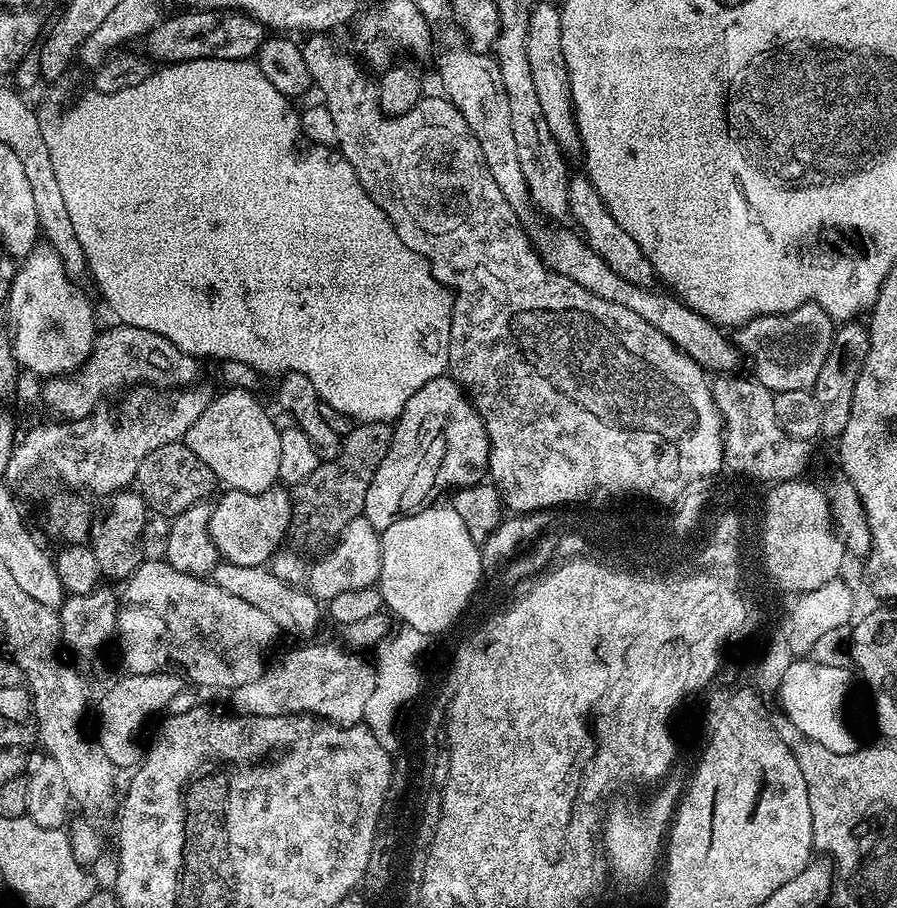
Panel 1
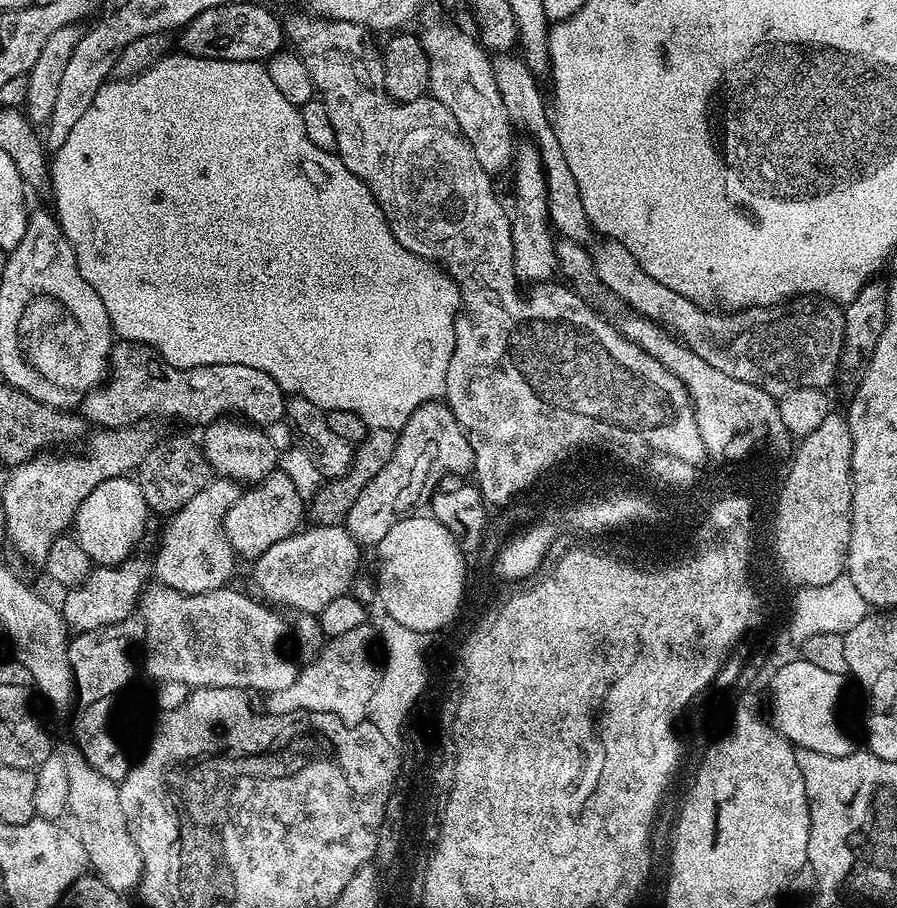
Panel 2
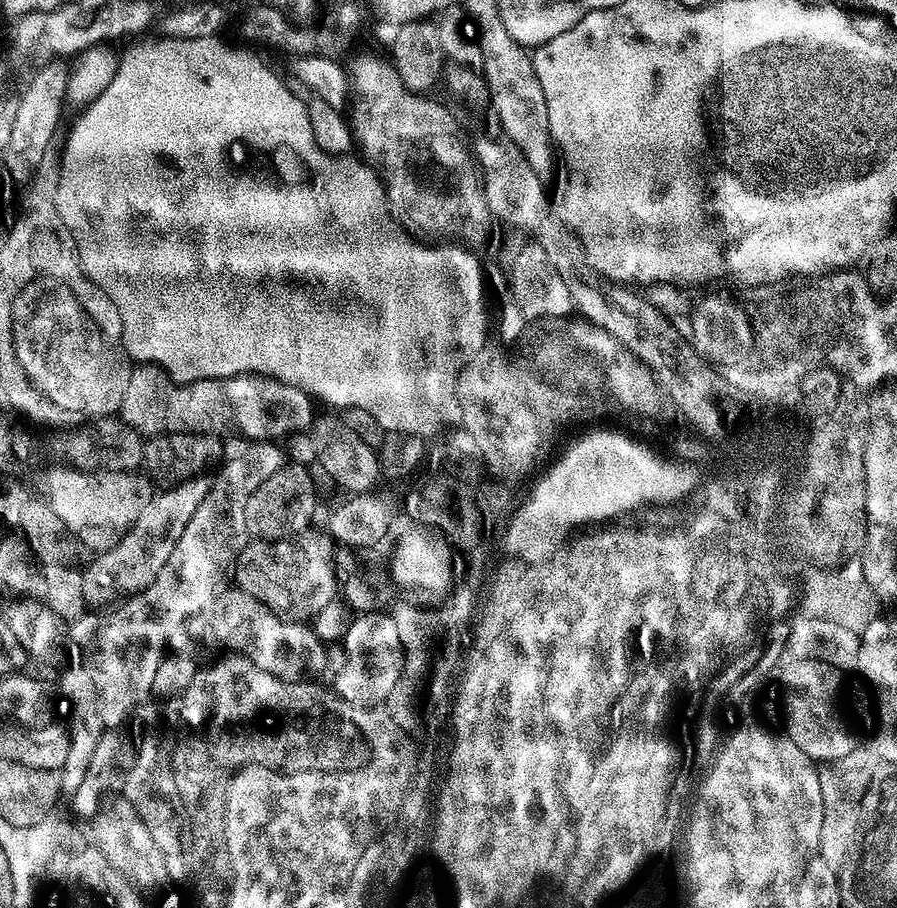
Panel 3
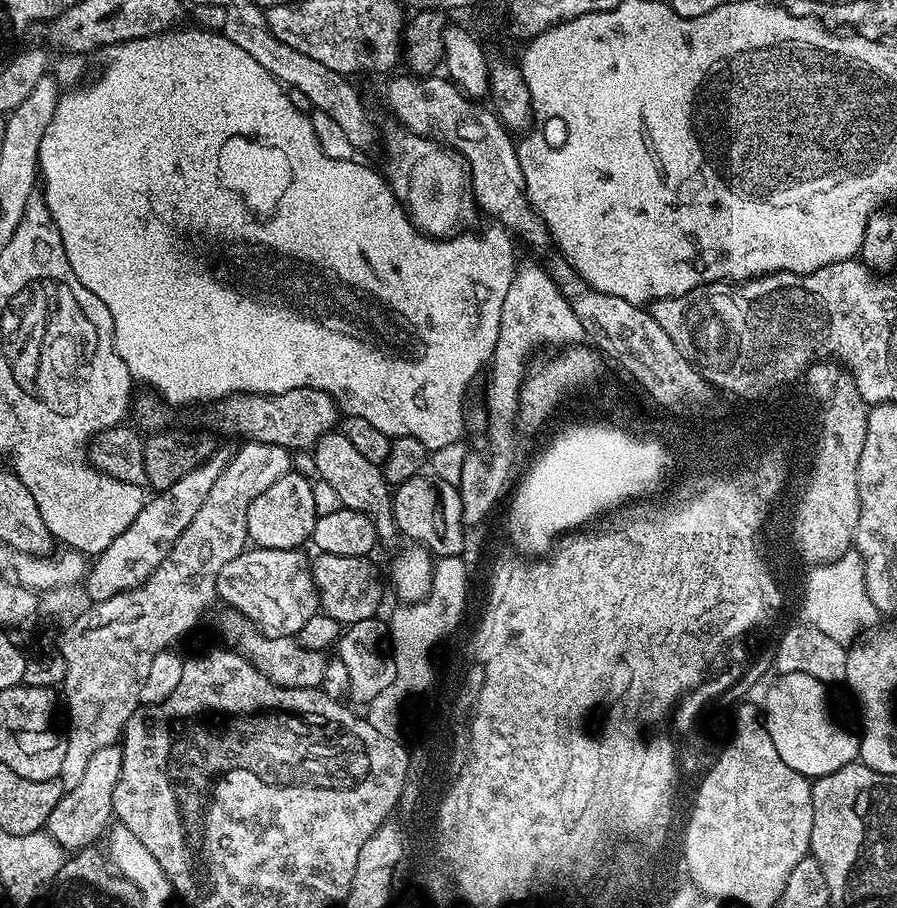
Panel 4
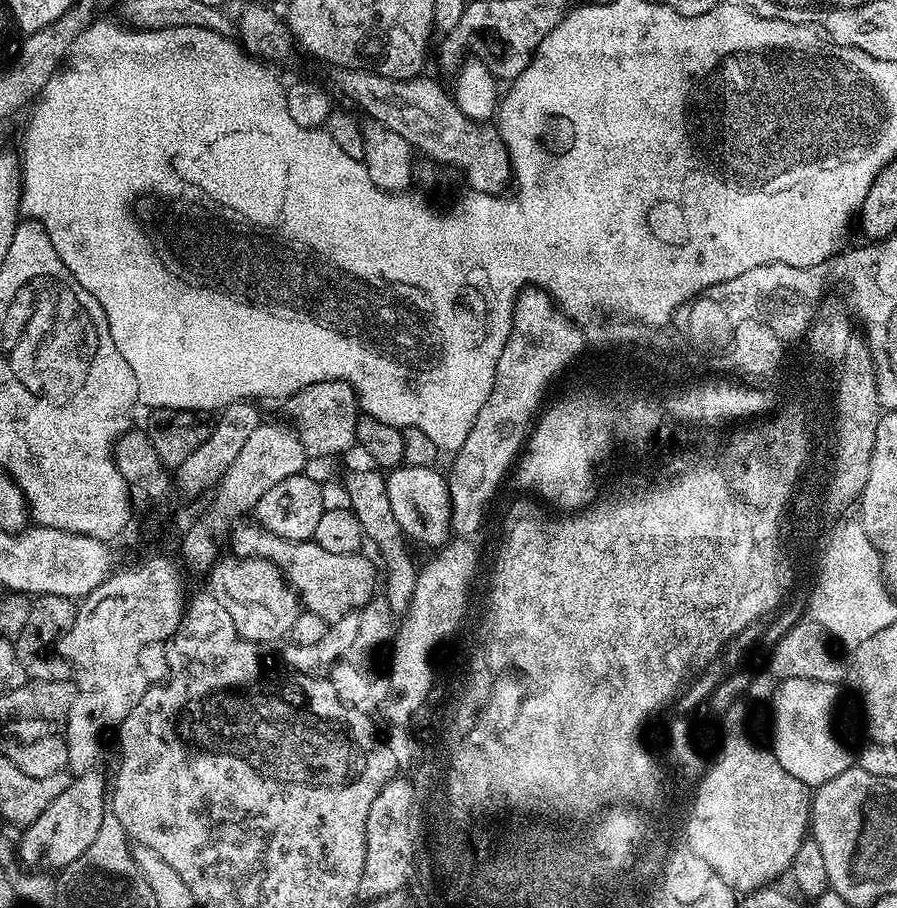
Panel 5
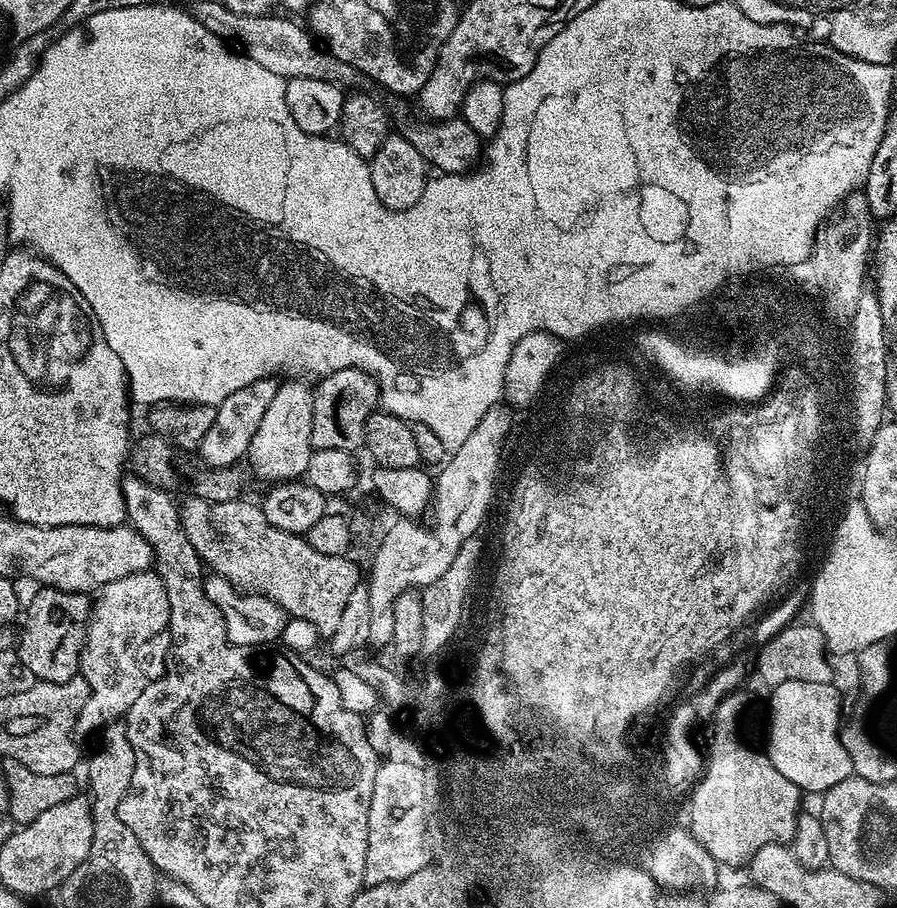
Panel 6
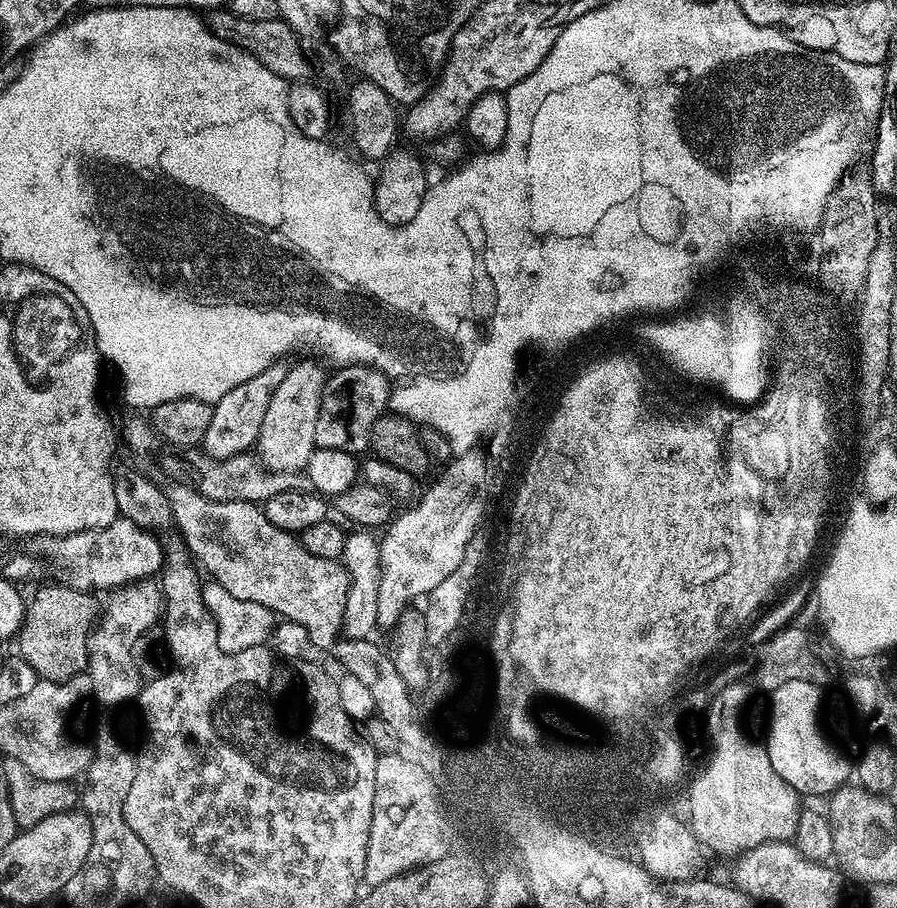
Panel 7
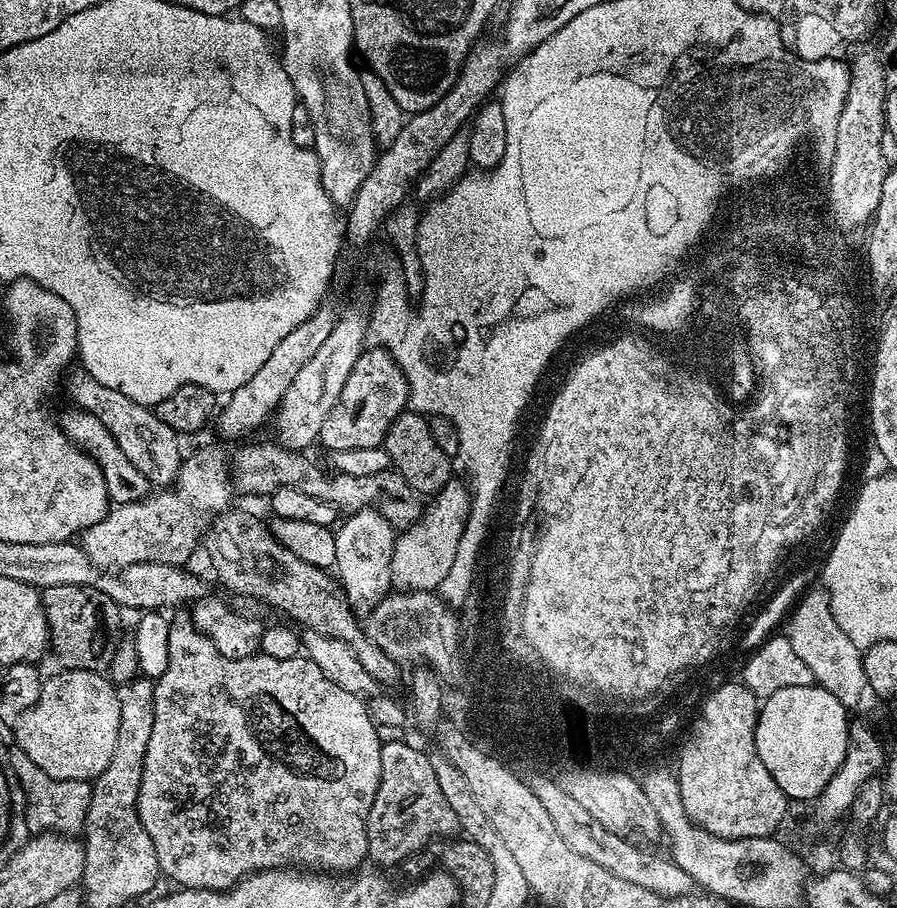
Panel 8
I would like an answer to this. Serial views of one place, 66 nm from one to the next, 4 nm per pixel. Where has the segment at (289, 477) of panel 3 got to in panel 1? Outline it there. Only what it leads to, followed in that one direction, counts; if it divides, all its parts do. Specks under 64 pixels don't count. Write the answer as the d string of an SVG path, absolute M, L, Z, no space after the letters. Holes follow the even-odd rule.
M275 486L266 489L264 493L244 493L238 491L225 491L220 501L212 504L212 517L208 523L210 538L227 563L238 566L267 565L272 557L281 551L280 543L284 535L292 528L292 498L289 489L284 486Z

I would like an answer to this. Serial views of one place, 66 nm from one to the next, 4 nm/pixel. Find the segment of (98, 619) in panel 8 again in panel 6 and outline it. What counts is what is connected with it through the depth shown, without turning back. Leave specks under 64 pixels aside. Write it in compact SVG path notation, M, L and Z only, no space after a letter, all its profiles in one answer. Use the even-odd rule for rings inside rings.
M40 586L35 589L32 601L27 601L22 612L24 625L20 628L18 651L22 666L30 670L37 680L68 682L78 675L80 655L84 649L84 633L92 611L93 601L85 593L70 593L66 590Z

